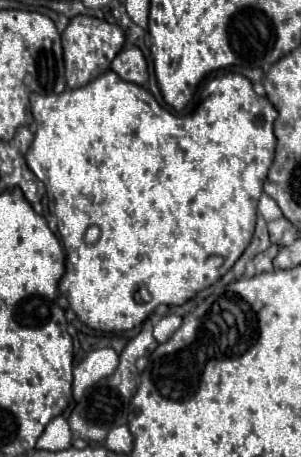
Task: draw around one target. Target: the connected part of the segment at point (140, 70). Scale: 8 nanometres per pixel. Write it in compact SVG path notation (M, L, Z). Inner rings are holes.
M134 45L124 47L112 61L112 71L116 71L124 81L144 85L148 81L148 69L146 59L142 51Z

